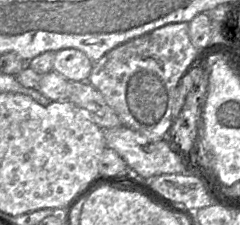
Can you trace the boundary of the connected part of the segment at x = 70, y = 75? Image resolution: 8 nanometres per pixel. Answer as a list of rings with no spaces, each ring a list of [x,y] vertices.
[[[63,49],[55,54],[53,71],[70,82],[88,81],[94,63],[80,50]]]

